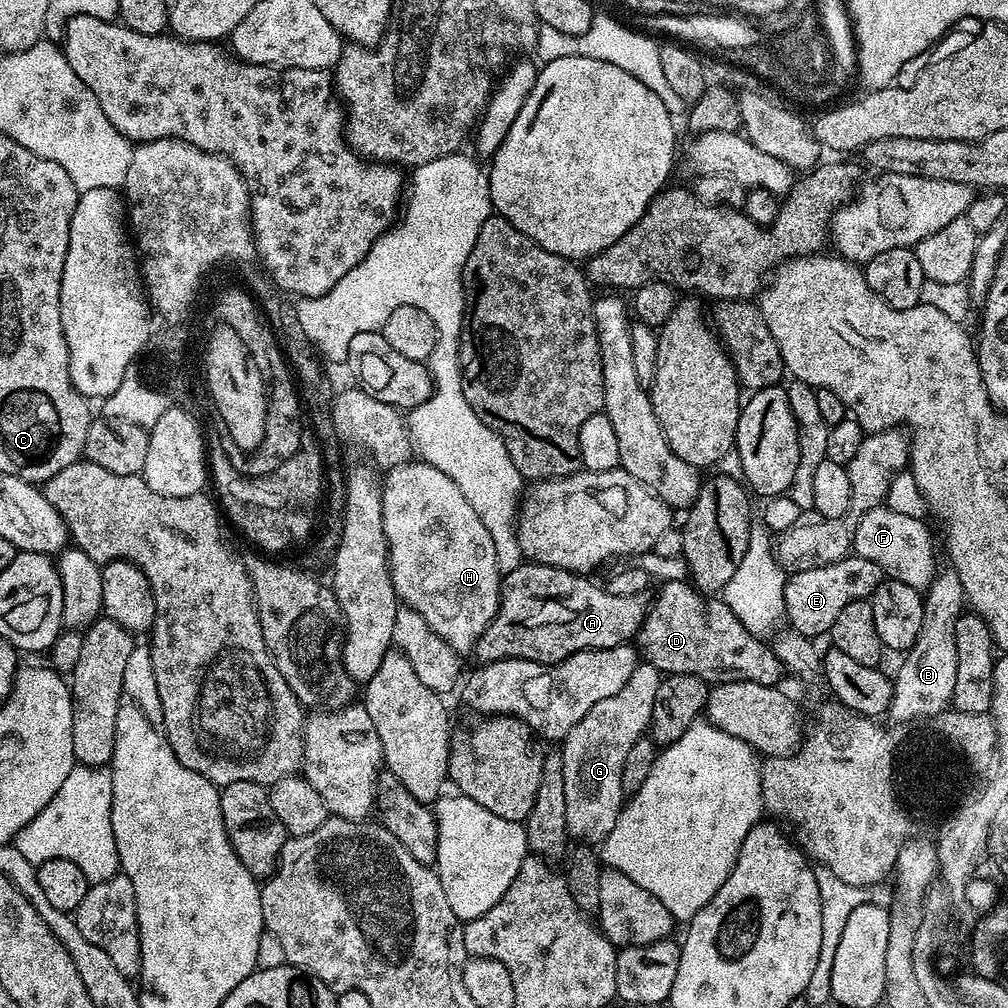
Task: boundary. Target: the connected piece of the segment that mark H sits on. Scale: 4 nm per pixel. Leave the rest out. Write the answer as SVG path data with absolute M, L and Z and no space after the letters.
M409 462L387 469L382 476L382 526L388 543L388 569L397 601L426 622L428 629L442 637L454 651L471 653L478 638L490 626L500 605L502 573L494 558L490 530L466 502L466 494L442 470L423 462Z

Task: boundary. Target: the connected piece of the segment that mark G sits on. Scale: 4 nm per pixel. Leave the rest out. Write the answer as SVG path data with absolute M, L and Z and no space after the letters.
M637 663L634 674L630 674L630 682L618 690L618 694L610 694L610 698L602 698L570 730L570 734L562 741L562 786L566 789L566 826L569 837L576 842L587 842L599 845L614 830L614 822L618 822L620 809L626 803L626 794L622 790L622 766L625 765L626 754L638 740L649 731L654 710L654 694L658 694L658 686L662 673L653 664Z

